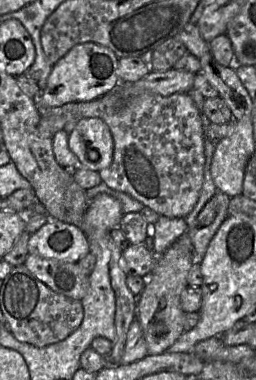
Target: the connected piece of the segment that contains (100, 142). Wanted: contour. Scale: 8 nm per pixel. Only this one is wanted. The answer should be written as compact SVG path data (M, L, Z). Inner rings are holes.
M89 117L77 121L68 132L68 146L84 168L99 172L112 163L113 137L108 125L100 118ZM90 149L97 151L97 160L89 159Z

